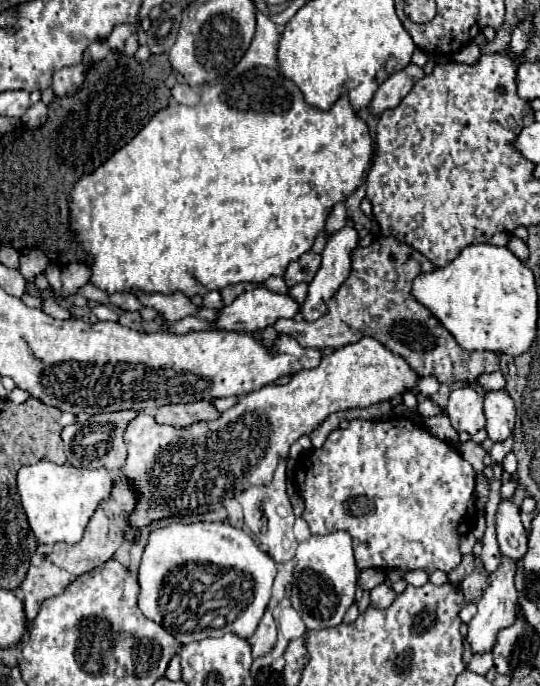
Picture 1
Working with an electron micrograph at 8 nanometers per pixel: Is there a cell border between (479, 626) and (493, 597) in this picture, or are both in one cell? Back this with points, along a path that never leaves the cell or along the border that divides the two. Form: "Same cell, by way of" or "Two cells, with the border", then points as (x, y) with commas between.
Same cell, by way of (485, 612)

